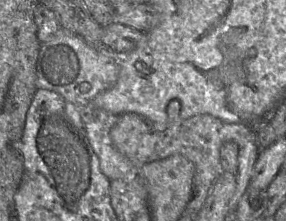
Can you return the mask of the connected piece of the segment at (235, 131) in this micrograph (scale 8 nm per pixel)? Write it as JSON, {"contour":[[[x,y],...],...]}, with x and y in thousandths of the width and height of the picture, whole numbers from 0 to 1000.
{"contour":[[[601,452],[587,466],[580,507],[587,520],[587,566],[570,593],[538,588],[521,557],[490,520],[472,511],[427,511],[413,520],[413,538],[388,579],[385,624],[395,661],[434,701],[476,756],[490,760],[497,747],[577,719],[598,701],[626,697],[654,715],[678,742],[682,783],[675,801],[675,833],[685,805],[706,819],[713,842],[738,842],[755,810],[783,778],[769,729],[769,665],[794,638],[822,643],[832,661],[853,661],[878,633],[895,638],[895,602],[871,570],[843,557],[787,557],[762,534],[731,516],[696,516],[675,529],[636,538],[626,529],[629,462]]]}

